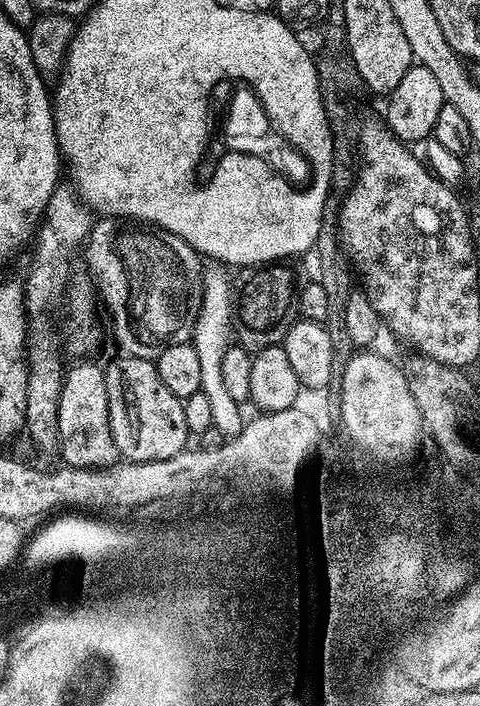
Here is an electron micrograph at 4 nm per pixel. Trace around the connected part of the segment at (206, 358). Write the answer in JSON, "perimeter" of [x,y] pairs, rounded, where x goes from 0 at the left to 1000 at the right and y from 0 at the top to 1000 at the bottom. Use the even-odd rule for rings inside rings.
{"perimeter":[[[442,397],[433,409],[425,414],[425,426],[417,431],[417,449],[408,453],[408,466],[396,476],[396,484],[404,496],[413,496],[413,513],[421,517],[421,547],[417,554],[429,558],[438,568],[438,592],[442,606],[458,610],[467,620],[490,619],[506,609],[513,589],[500,585],[502,568],[490,567],[471,547],[463,542],[463,501],[479,490],[485,480],[488,466],[483,463],[483,416],[477,398]],[[477,480],[477,482],[475,482]]]}

